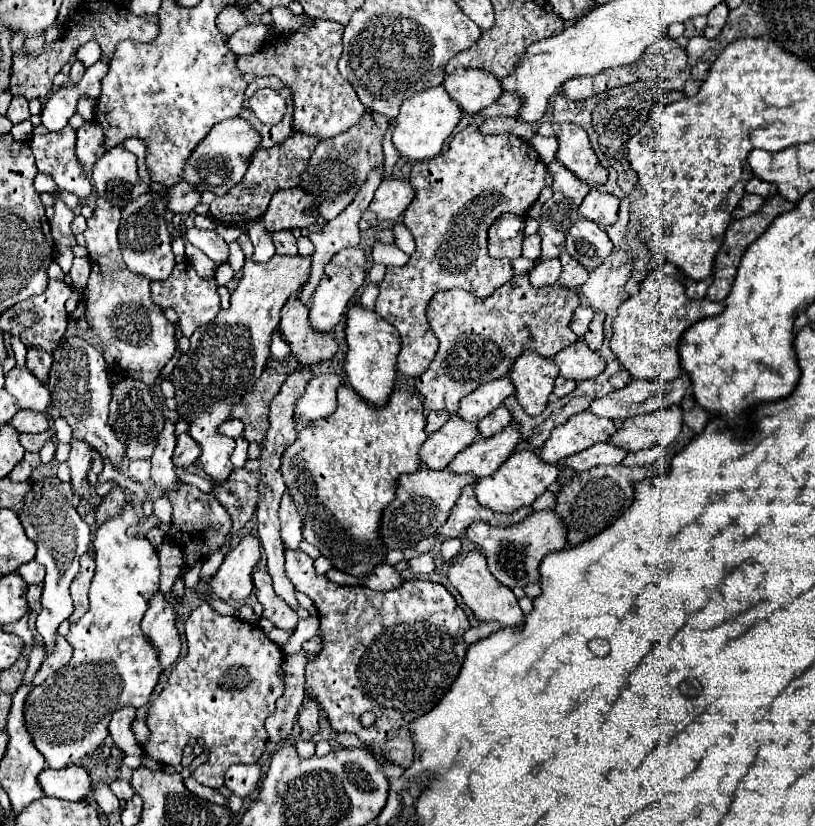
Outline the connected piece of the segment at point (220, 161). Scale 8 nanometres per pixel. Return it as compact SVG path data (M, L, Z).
M230 118L228 122L220 122L210 130L204 142L200 142L200 148L192 152L192 158L188 158L184 180L192 182L192 186L202 192L210 190L216 196L223 196L243 180L244 172L248 170L252 154L258 146L260 134L244 118Z

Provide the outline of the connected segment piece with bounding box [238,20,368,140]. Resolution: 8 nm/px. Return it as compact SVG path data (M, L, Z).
M316 20L300 28L290 38L276 40L274 44L262 46L252 56L240 56L240 72L252 72L256 76L276 76L292 88L294 94L294 132L316 134L320 140L334 138L336 134L352 128L368 112L360 102L352 84L338 72L338 60L342 54L344 26L332 20Z

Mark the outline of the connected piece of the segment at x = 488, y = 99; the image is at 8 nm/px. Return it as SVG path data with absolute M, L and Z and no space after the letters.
M460 68L444 78L444 88L448 94L452 94L452 98L456 98L456 102L460 102L460 108L468 114L476 114L488 108L502 96L500 80L486 70Z

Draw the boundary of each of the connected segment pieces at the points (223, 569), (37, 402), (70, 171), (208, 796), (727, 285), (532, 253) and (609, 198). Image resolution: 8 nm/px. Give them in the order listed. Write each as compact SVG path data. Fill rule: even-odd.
M246 534L208 580L208 590L220 600L248 598L252 594L252 570L256 562L260 562L260 542L252 534Z
M12 368L4 386L18 402L18 408L46 410L50 406L50 390L26 368Z
M36 126L32 132L32 138L30 138L30 146L36 156L38 170L52 176L54 182L58 184L58 188L62 188L70 194L76 194L78 198L88 198L92 186L90 186L90 180L86 178L82 166L76 162L74 144L76 144L76 130L70 126L64 126L60 132L50 132L44 126Z
M192 776L184 780L184 786L188 786L188 790L192 790L192 794L202 798L202 800L208 800L208 802L214 802L214 804L222 804L222 806L226 804L226 798L218 790L208 788L208 786L200 786Z
M766 200L766 204L756 214L742 220L734 220L728 226L722 248L714 262L714 280L708 288L708 300L722 302L730 294L738 270L738 260L742 258L746 248L754 240L758 240L770 226L770 222L782 212L782 208L774 208L768 202L770 200Z
M538 234L526 236L524 238L524 246L522 246L522 256L538 260L540 258L540 242L542 242L542 238Z
M590 190L580 206L580 216L600 226L612 226L618 220L618 198L600 190Z

